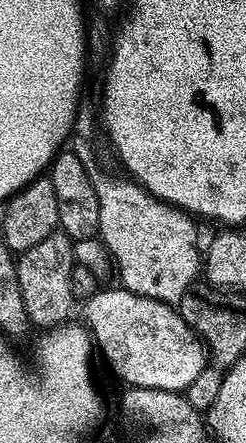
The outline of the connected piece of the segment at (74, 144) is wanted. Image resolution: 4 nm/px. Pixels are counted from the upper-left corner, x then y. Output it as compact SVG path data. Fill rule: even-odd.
M79 132L71 135L68 146L81 161L97 193L97 237L111 255L123 289L168 305L177 305L189 295L189 289L202 272L202 253L197 246L200 230L195 219L154 197L139 183L106 172L100 166L91 142Z

